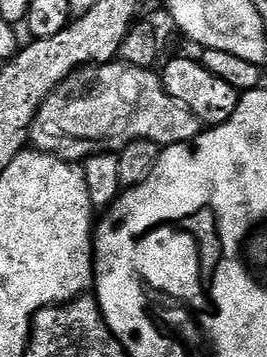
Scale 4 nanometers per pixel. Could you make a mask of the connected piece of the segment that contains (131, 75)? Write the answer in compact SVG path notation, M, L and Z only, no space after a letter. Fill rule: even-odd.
M113 62L99 65L96 76L96 85L89 90L85 96L80 96L76 100L76 105L72 105L72 100L68 96L53 95L44 101L40 112L36 115L35 127L44 131L43 151L59 154L63 159L72 162L81 152L81 157L87 158L98 152L97 146L92 144L104 144L100 146L112 146L108 144L116 143L116 146L123 146L135 140L149 140L161 146L170 144L187 144L195 136L200 135L202 125L200 119L190 110L179 104L170 94L166 94L164 81L155 71L147 68L136 68L133 65ZM76 136L86 143L81 146L76 141Z

